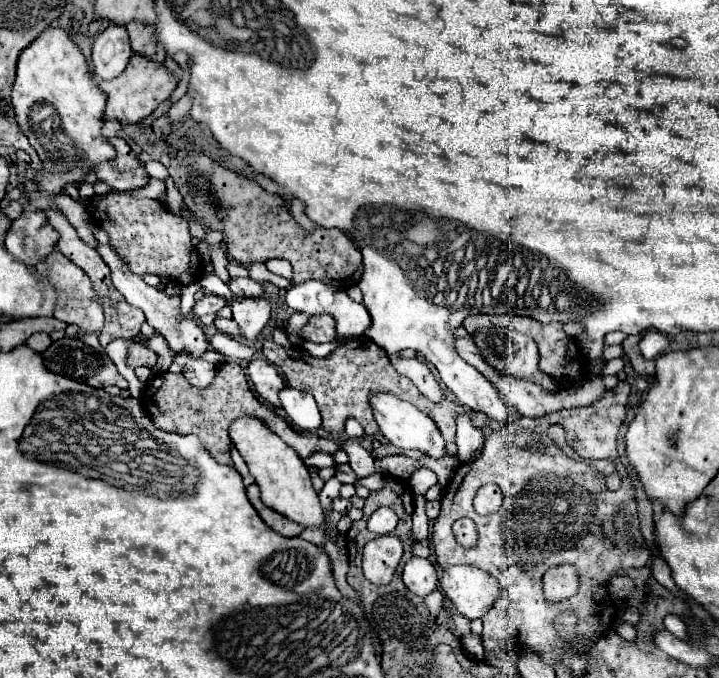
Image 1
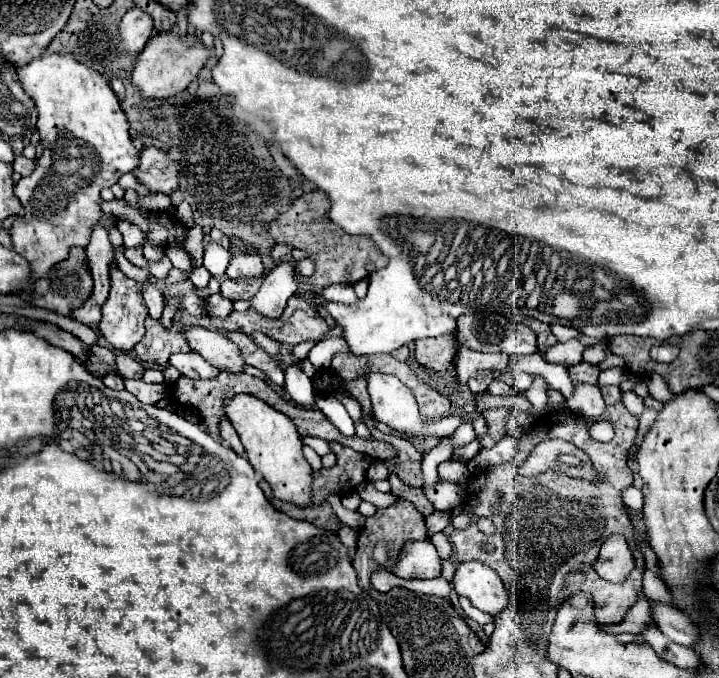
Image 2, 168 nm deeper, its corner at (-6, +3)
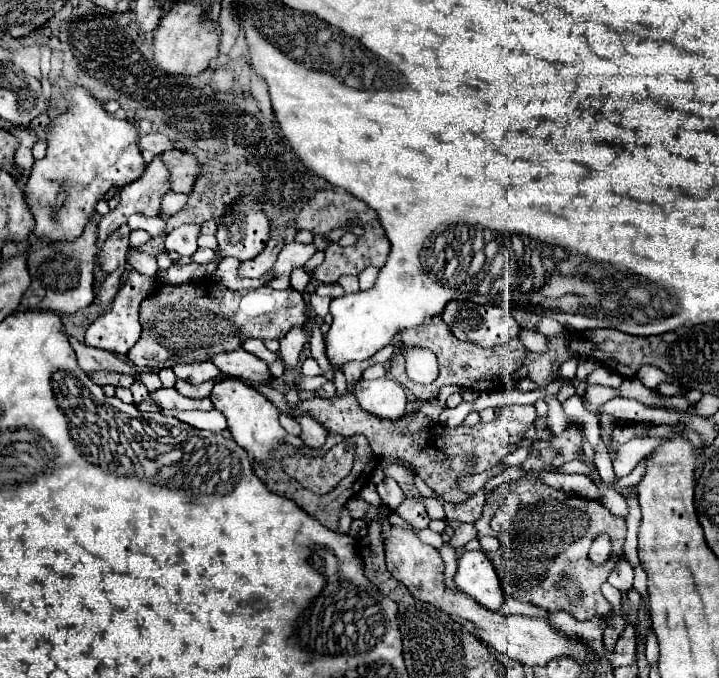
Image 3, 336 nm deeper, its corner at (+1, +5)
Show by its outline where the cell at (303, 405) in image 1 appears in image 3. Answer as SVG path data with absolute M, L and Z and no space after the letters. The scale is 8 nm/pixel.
M293 326L287 332L287 336L281 340L279 354L287 366L295 366L299 362L299 354L301 354L305 342L309 340L307 336L309 336L309 332L305 326Z

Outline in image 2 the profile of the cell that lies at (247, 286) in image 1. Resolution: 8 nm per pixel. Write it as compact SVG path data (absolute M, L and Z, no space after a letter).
M232 246L234 258L228 266L228 278L232 280L240 280L240 278L258 278L264 274L264 266L262 266L262 258L258 256L256 250L252 250L250 254L238 250Z

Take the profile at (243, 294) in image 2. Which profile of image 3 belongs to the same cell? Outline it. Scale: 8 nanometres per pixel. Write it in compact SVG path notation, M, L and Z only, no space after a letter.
M277 232L277 234L267 242L265 250L263 250L257 258L243 262L243 266L241 266L241 276L245 276L245 278L259 278L259 276L263 276L265 272L269 272L269 270L273 268L275 260L277 260L277 254L281 252L283 244L285 244L285 242L283 242L283 234Z

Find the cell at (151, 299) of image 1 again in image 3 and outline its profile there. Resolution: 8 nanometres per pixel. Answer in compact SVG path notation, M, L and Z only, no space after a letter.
M233 350L229 354L217 354L217 358L213 358L213 364L225 374L225 376L233 376L233 378L241 378L241 380L249 380L253 384L269 384L271 382L271 372L269 366L249 354L247 350Z

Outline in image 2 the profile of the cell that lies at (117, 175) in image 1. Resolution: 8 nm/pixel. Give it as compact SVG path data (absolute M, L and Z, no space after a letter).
M154 146L140 150L140 166L134 170L134 176L152 192L170 194L178 188L178 164Z

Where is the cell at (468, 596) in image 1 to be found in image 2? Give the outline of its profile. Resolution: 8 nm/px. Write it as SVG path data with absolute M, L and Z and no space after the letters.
M482 562L460 564L456 568L452 584L458 596L466 596L472 606L486 614L500 612L510 600L510 590L506 588L506 584L490 566Z

